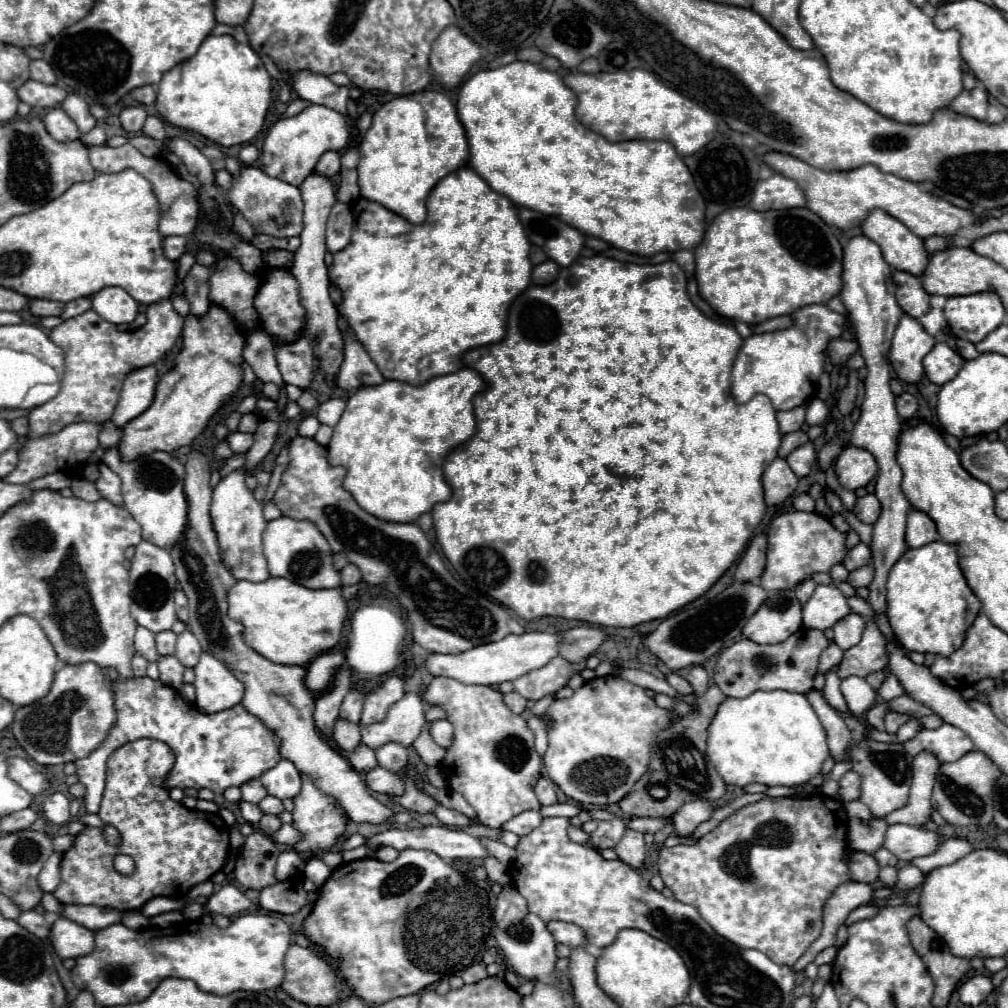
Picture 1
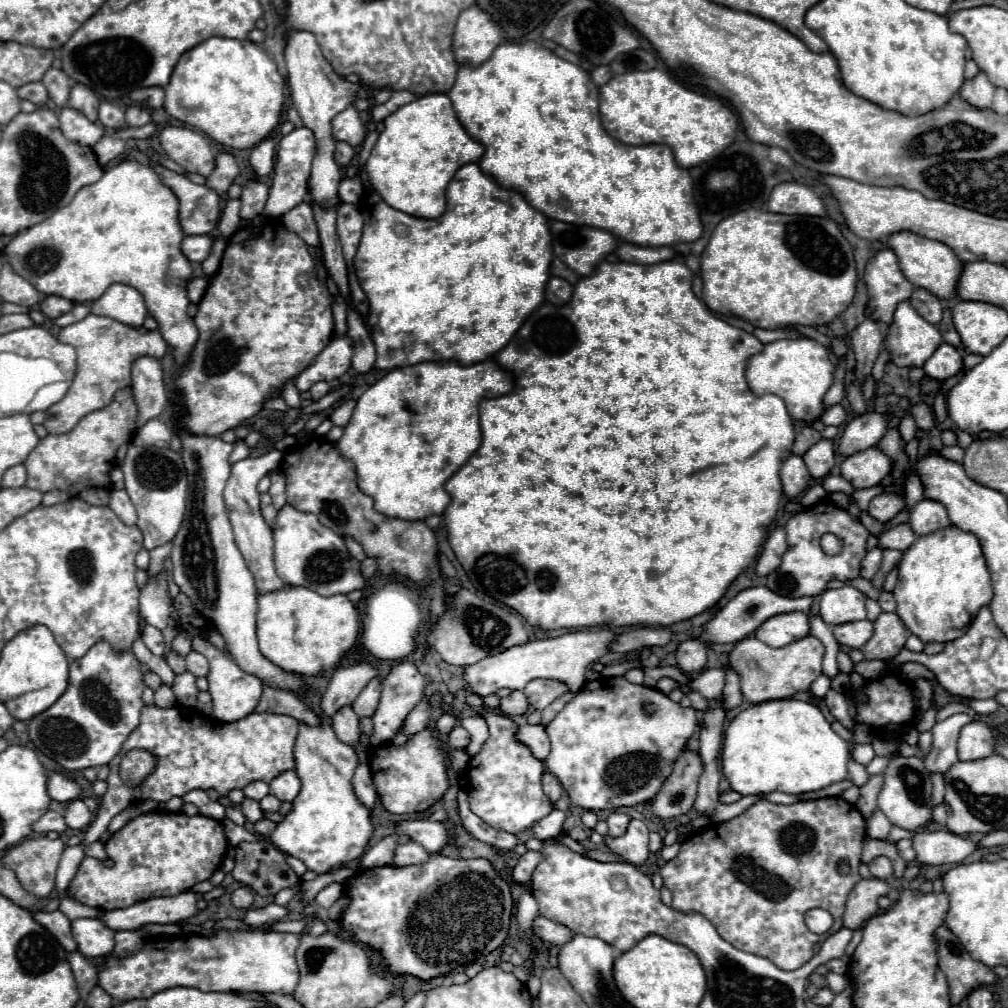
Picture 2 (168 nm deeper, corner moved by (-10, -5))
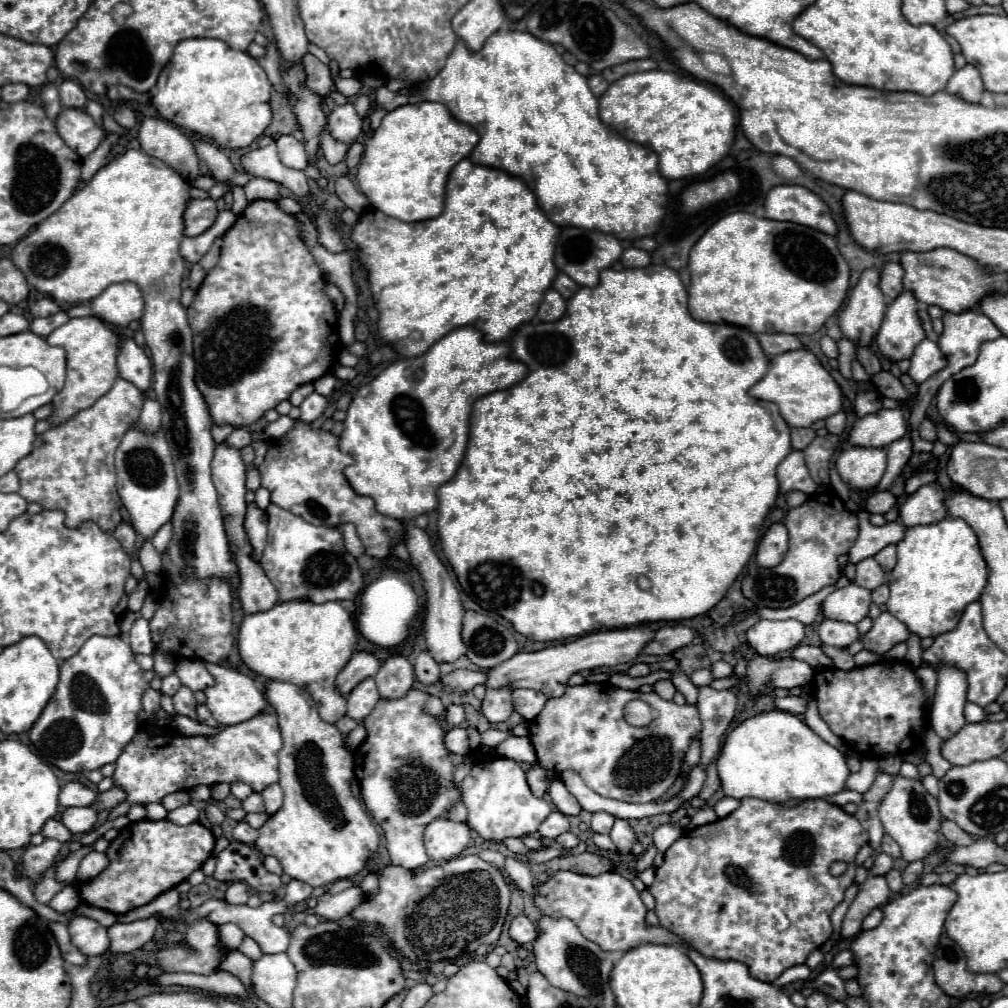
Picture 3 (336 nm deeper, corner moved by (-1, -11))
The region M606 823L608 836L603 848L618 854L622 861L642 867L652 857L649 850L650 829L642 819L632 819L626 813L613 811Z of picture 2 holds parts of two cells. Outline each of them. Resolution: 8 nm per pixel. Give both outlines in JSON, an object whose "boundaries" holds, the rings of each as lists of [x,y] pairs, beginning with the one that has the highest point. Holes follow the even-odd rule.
{"boundaries":[[[[613,811],[606,820],[608,825],[608,836],[612,838],[624,836],[624,833],[627,833],[628,824],[631,820],[632,818],[626,813]]],[[[632,819],[627,833],[618,838],[605,836],[603,848],[618,854],[622,861],[642,867],[652,857],[649,850],[650,829],[642,819]]]]}

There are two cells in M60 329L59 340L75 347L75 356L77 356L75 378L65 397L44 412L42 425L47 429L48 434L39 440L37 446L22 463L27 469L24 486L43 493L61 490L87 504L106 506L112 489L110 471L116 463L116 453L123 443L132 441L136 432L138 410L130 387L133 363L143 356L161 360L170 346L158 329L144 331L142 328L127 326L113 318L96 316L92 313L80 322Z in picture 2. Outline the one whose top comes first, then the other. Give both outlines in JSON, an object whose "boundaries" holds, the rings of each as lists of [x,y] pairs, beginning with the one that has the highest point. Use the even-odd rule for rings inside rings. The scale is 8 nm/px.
{"boundaries":[[[[92,313],[80,322],[60,329],[59,340],[75,347],[77,362],[75,362],[75,378],[67,394],[44,412],[42,425],[48,434],[66,434],[75,428],[81,418],[111,404],[117,392],[131,386],[131,369],[135,360],[143,356],[161,360],[170,349],[158,329],[144,331],[142,328],[127,326],[113,318],[96,316]]],[[[129,387],[117,392],[111,404],[102,410],[90,412],[81,418],[70,432],[47,434],[22,463],[27,469],[24,486],[43,493],[61,490],[90,505],[108,505],[112,489],[110,471],[116,463],[119,447],[131,442],[135,435],[137,413],[132,389]]]]}

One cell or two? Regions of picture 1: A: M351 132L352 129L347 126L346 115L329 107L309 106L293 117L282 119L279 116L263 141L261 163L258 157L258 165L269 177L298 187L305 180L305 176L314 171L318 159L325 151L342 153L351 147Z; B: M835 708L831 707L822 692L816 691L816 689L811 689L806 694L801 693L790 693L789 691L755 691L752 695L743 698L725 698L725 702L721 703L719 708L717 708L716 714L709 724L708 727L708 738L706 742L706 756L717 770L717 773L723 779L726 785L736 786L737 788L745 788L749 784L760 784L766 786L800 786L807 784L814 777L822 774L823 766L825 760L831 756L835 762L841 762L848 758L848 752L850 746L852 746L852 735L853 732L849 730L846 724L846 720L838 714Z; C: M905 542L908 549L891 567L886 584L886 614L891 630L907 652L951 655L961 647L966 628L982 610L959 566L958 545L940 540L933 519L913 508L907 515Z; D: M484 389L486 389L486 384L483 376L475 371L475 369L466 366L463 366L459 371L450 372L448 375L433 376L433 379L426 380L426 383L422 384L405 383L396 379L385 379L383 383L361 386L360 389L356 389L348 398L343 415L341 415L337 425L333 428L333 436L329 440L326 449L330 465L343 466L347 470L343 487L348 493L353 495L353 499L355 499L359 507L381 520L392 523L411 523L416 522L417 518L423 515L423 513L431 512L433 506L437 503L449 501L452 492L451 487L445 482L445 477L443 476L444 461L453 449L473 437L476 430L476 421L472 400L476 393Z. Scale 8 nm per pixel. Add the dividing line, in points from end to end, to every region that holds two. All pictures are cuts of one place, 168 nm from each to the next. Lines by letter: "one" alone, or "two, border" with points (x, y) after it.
A: one
B: two, border (806, 694), (806, 699), (824, 728), (830, 755)
C: two, border (938, 539), (920, 546), (908, 548)
D: one

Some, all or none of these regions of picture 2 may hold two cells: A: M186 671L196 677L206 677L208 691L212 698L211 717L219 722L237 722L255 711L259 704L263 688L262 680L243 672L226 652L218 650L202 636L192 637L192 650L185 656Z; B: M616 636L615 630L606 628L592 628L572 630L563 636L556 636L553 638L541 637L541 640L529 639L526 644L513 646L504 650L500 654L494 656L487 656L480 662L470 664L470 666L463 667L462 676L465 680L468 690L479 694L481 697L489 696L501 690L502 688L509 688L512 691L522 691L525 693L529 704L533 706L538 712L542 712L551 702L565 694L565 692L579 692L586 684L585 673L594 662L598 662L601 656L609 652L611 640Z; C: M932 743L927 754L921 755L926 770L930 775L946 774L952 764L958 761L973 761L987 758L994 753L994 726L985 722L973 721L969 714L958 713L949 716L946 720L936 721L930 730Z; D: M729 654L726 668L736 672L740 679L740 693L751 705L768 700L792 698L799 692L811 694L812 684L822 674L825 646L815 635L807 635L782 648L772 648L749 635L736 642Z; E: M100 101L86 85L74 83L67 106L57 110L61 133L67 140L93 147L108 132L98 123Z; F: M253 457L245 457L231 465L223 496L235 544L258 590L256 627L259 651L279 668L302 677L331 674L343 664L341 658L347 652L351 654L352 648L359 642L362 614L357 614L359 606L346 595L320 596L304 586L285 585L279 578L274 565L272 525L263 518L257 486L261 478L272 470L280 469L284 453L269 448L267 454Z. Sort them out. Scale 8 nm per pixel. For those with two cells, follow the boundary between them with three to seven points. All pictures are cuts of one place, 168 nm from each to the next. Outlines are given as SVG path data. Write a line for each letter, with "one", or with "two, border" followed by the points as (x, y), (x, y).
A: two, border (192, 649), (198, 651), (206, 659), (208, 663), (206, 676)
B: two, border (568, 690), (567, 686), (559, 679), (535, 678), (531, 679), (522, 691)
C: two, border (972, 721), (969, 721), (958, 734), (956, 751), (958, 760)
D: one
E: two, border (67, 106), (80, 111), (89, 120), (97, 123)
F: two, border (286, 585), (279, 589), (258, 594)

